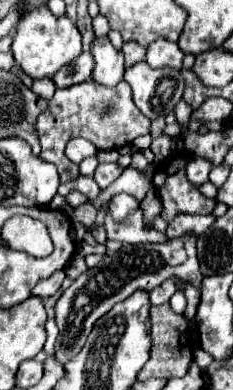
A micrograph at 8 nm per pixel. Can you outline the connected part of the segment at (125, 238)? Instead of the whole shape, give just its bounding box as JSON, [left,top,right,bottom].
[106,210,168,244]

